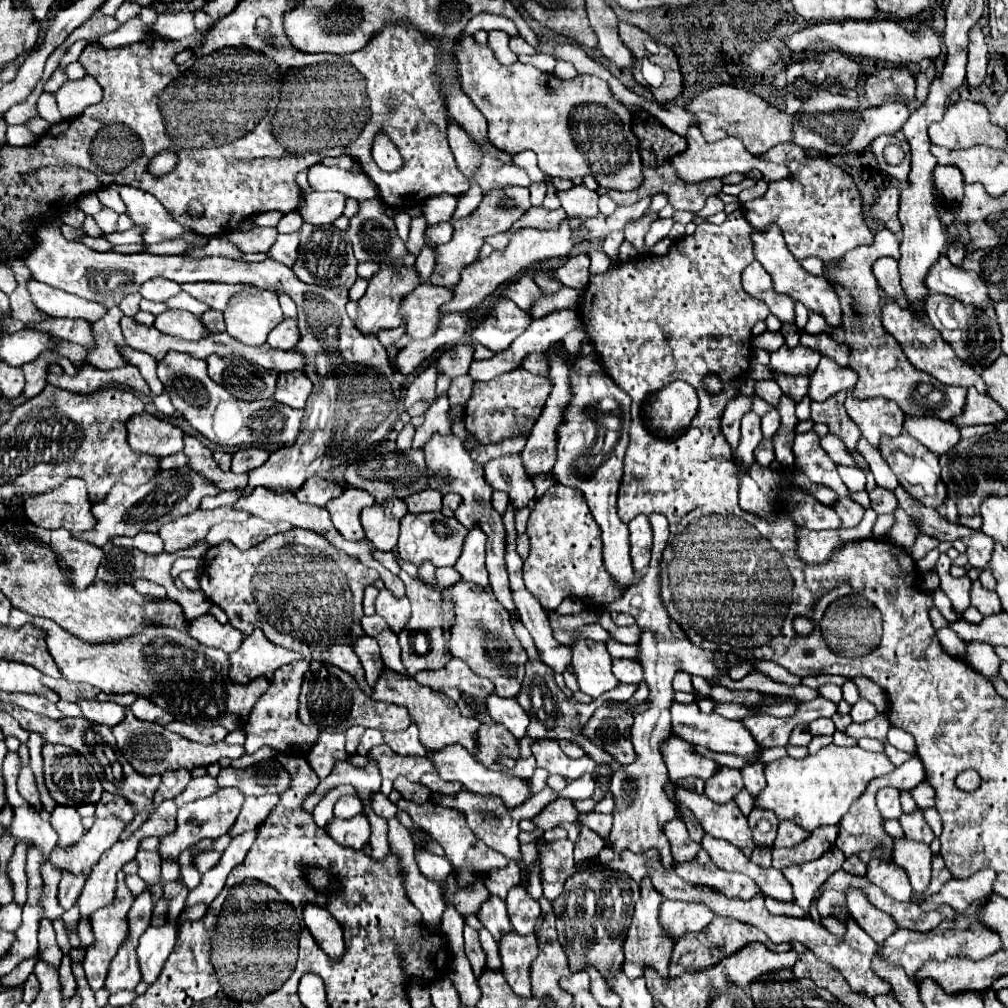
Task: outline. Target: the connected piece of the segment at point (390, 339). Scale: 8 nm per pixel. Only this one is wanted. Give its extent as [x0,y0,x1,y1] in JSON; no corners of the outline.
[376,323,406,347]

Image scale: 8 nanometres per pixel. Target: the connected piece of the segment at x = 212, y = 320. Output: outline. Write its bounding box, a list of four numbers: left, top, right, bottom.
[200,309,226,333]

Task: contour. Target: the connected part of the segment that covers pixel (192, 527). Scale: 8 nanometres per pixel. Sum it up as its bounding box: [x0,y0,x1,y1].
[160,507,250,553]

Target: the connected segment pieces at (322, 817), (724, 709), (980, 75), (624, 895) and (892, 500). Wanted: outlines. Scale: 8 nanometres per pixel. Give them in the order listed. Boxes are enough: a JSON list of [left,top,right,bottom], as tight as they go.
[[314,785,356,827],[714,705,750,715],[966,25,988,87],[552,873,640,979],[870,487,898,513]]

